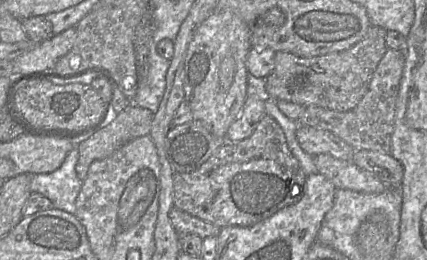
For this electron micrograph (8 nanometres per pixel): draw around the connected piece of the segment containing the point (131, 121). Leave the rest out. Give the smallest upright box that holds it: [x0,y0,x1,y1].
[77,103,153,180]

